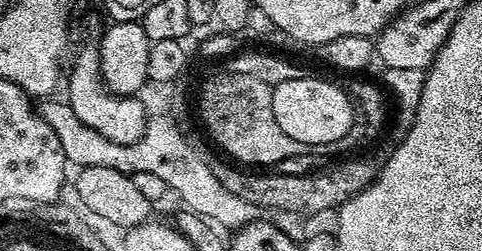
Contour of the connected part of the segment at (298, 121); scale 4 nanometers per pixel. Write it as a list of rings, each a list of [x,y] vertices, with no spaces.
[[[304,75],[274,86],[271,94],[273,115],[277,118],[281,131],[285,131],[285,135],[290,135],[292,139],[297,139],[297,143],[325,146],[346,135],[354,122],[354,111],[348,90],[343,87],[338,89],[331,81]]]

